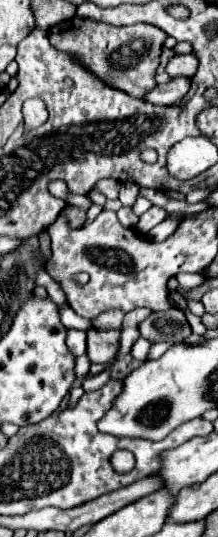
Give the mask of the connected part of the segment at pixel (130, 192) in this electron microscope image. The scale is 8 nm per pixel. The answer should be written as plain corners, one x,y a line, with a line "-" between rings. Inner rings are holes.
125,183
121,187
118,198
124,207
131,208
137,200
139,191
140,187
138,185

